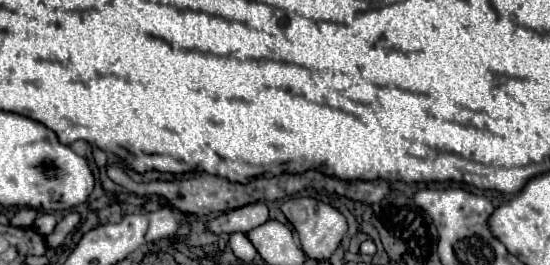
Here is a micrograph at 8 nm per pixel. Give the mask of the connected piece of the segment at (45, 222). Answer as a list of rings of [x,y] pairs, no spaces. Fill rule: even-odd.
[[[40,214],[36,220],[34,220],[34,228],[40,232],[40,234],[50,234],[52,228],[54,228],[54,220],[52,220],[52,214]]]

